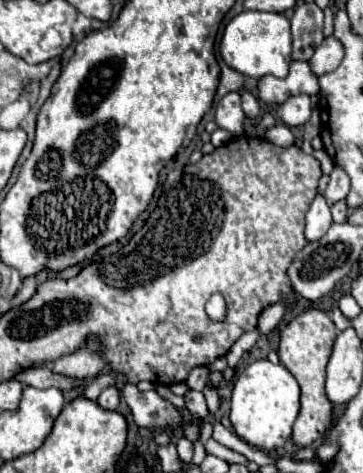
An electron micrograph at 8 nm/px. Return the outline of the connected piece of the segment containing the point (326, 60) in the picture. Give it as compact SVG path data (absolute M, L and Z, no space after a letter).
M330 35L314 51L314 55L310 59L310 65L312 65L312 69L314 69L316 75L324 75L324 73L334 71L338 67L338 63L342 61L342 57L344 57L342 43L336 37Z

